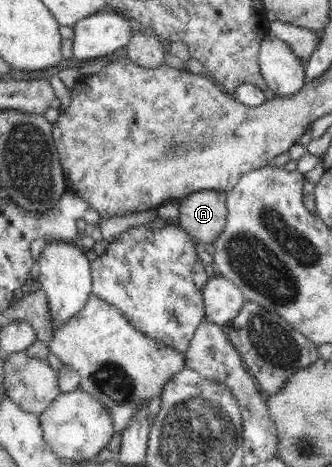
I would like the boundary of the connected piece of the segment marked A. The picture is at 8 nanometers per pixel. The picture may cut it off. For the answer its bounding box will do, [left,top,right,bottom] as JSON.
[178,190,229,245]

